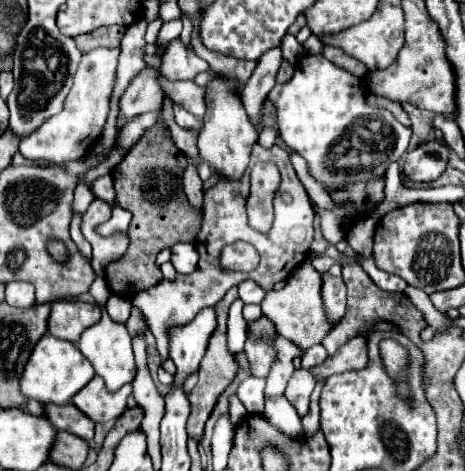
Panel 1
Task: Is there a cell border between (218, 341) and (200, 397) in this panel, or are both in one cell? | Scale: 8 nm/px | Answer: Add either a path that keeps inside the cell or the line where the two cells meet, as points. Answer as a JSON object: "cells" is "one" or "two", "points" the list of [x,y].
{"cells":"one","points":[[215,372]]}

